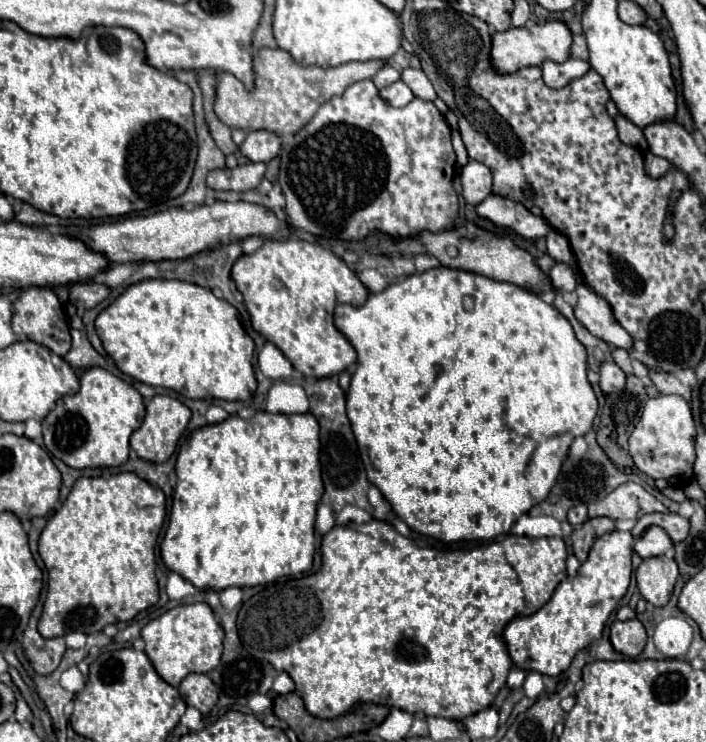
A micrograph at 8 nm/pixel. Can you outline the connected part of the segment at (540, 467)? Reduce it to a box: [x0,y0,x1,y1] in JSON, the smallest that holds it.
[334,267,598,543]

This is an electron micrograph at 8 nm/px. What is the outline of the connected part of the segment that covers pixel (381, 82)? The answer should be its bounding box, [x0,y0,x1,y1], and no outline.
[374,67,400,89]

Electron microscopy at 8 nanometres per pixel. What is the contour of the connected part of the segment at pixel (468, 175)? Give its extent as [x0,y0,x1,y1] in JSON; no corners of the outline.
[462,161,492,205]

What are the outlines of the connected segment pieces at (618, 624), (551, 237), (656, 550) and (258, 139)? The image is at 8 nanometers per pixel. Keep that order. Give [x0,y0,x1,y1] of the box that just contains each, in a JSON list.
[[610,619,646,657],[546,229,576,269],[634,525,672,557],[240,131,282,163]]

